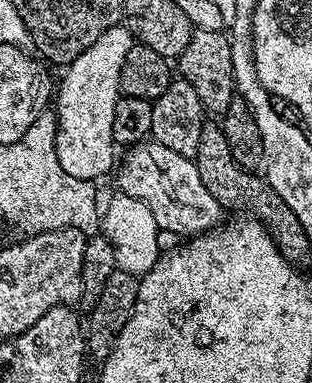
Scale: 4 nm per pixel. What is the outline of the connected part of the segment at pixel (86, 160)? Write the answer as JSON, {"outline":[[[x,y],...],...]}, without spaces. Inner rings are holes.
{"outline":[[[117,25],[106,29],[106,33],[102,33],[102,37],[98,37],[98,41],[86,49],[86,53],[67,64],[65,71],[68,72],[55,88],[56,152],[62,169],[66,169],[70,177],[100,181],[117,162],[114,105],[121,97],[120,74],[133,42],[132,32],[127,26]]]}

